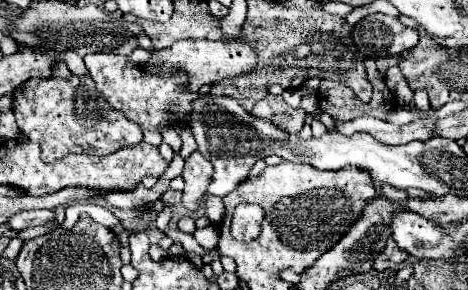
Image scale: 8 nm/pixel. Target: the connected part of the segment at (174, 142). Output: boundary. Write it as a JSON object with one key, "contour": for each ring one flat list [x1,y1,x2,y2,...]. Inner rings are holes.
{"contour":[[174,127,164,129,164,131,162,131,162,137,164,137,164,143,168,143,168,145,170,145,174,151,180,151,182,141,180,141,180,135,176,133,176,129,174,129]]}

